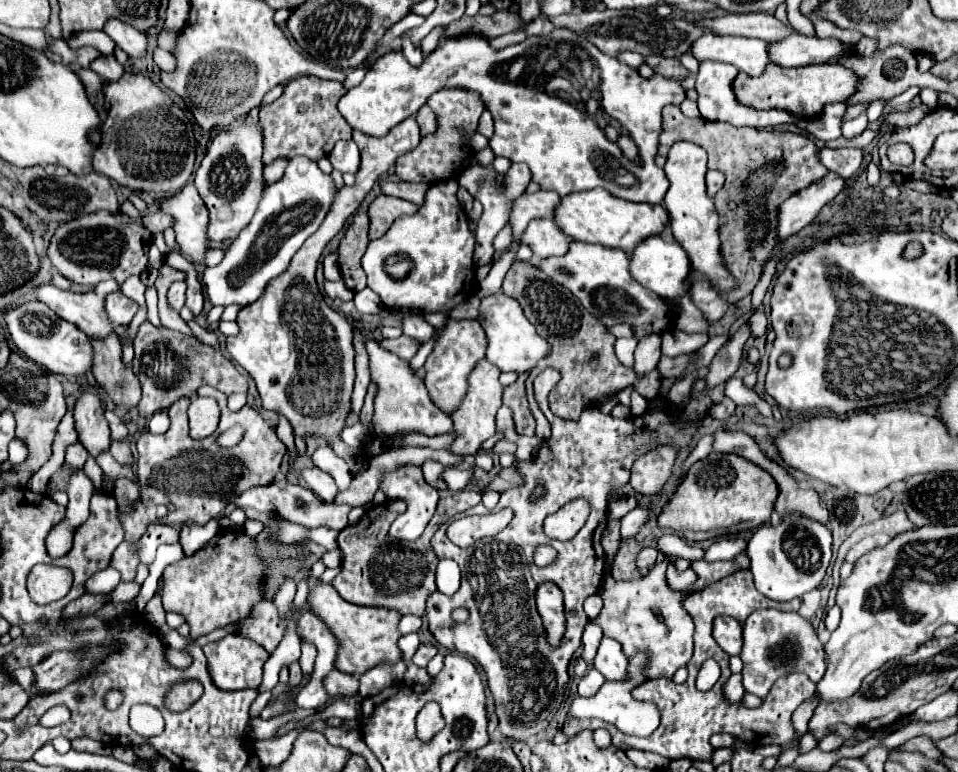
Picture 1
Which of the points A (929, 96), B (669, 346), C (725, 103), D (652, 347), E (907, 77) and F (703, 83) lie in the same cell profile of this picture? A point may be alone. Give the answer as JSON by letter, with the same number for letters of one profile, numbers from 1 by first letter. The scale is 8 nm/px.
{"A":1,"B":2,"C":3,"D":4,"E":5,"F":3}

